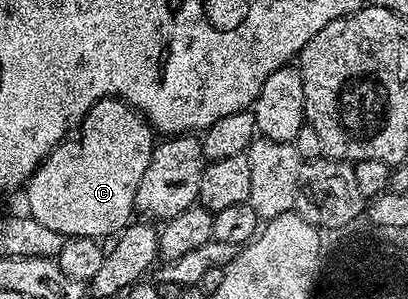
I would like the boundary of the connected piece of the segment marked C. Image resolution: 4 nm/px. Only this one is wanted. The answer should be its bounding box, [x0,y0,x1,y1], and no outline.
[24,97,156,238]

